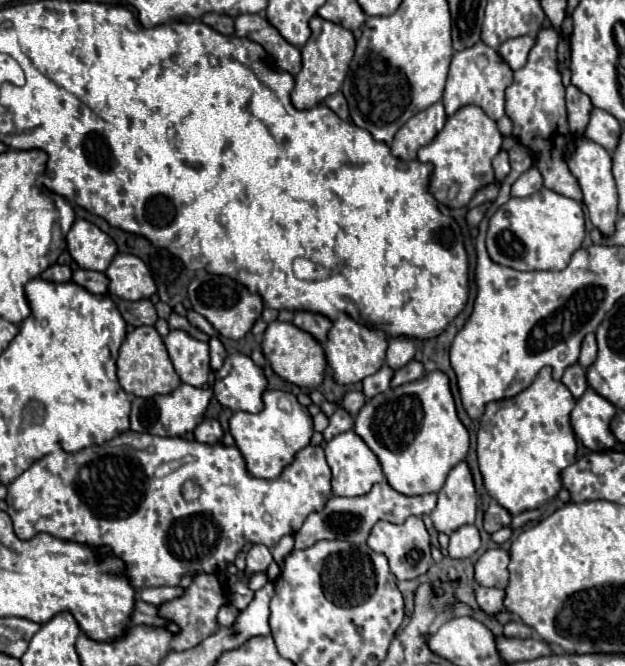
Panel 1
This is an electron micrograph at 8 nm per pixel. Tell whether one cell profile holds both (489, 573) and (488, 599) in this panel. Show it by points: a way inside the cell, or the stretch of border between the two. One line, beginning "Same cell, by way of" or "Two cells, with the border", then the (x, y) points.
Two cells, with the border (477, 585), (482, 585), (490, 588), (505, 589)

